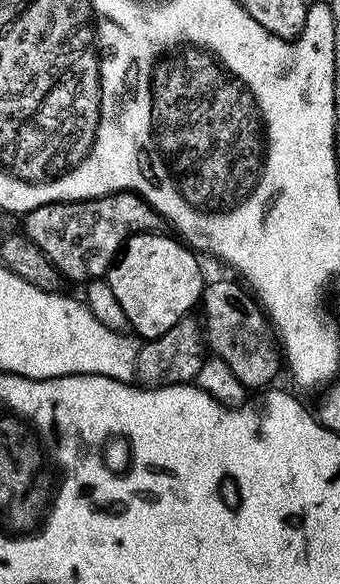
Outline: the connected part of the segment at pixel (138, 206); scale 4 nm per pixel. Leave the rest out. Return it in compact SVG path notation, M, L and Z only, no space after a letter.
M122 192L82 202L43 204L24 215L23 222L25 237L47 252L47 258L55 264L62 279L86 284L108 275L109 267L120 255L127 239L156 231L163 219L142 200L141 195Z

